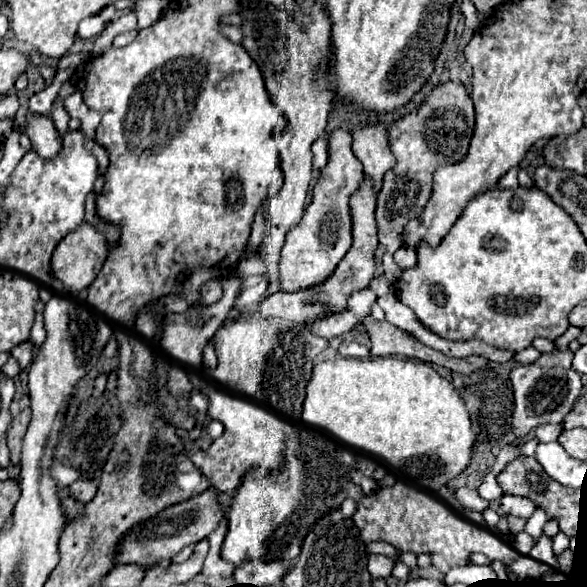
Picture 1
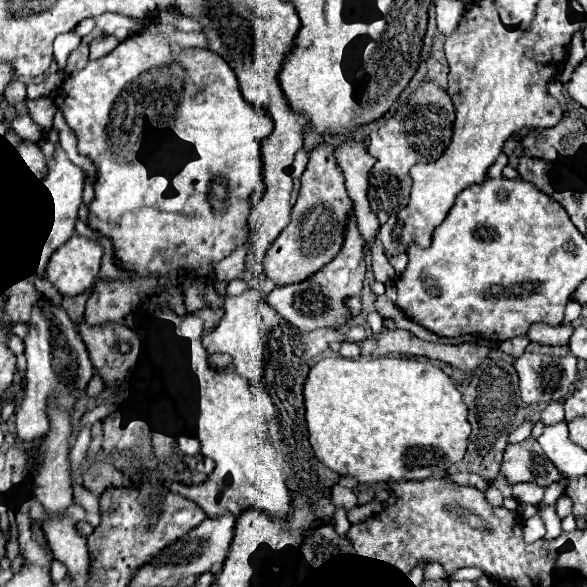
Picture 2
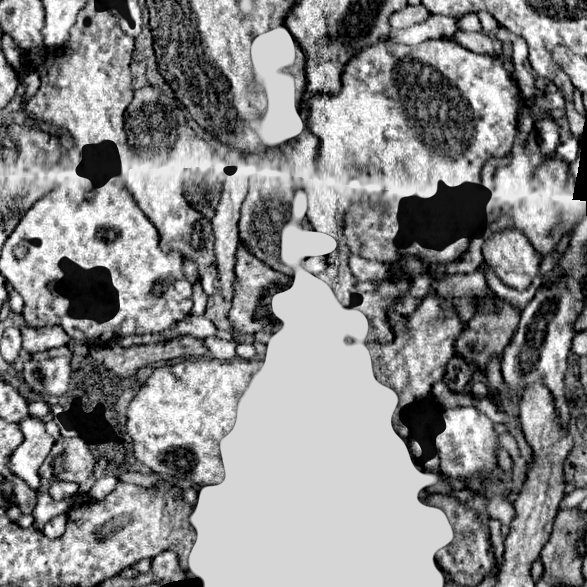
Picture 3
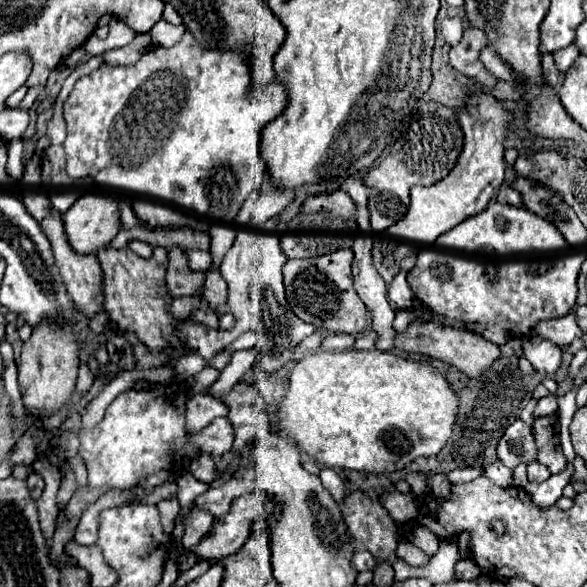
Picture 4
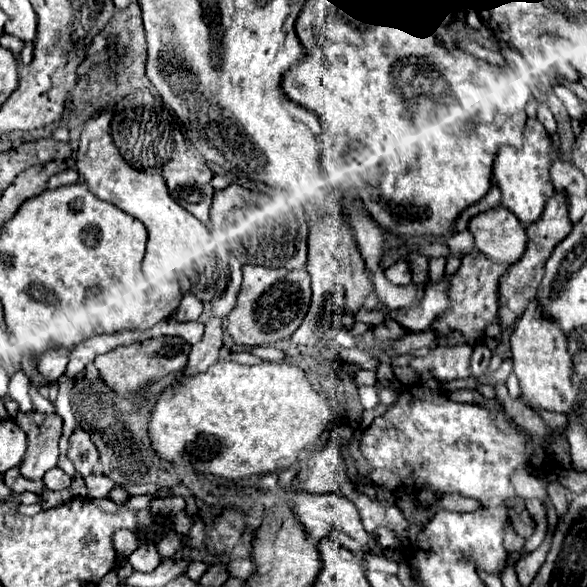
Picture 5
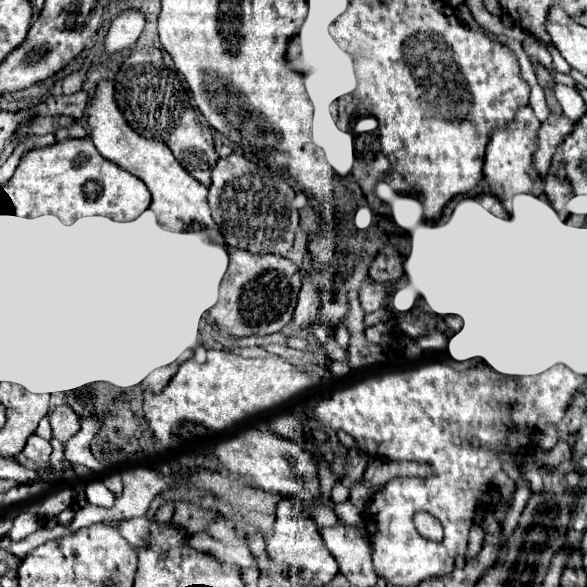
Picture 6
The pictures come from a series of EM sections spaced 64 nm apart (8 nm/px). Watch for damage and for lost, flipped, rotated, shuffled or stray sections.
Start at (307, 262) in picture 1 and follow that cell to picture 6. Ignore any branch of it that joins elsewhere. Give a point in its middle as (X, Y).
(253, 208)

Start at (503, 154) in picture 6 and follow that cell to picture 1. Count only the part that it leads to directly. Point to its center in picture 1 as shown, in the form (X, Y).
(45, 200)

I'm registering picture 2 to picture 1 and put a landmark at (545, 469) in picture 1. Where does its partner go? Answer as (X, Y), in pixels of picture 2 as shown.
(548, 456)

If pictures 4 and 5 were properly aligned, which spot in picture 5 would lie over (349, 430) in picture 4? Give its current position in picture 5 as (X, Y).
(245, 440)

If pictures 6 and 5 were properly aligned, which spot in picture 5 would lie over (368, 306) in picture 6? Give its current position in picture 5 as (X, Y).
(379, 311)

